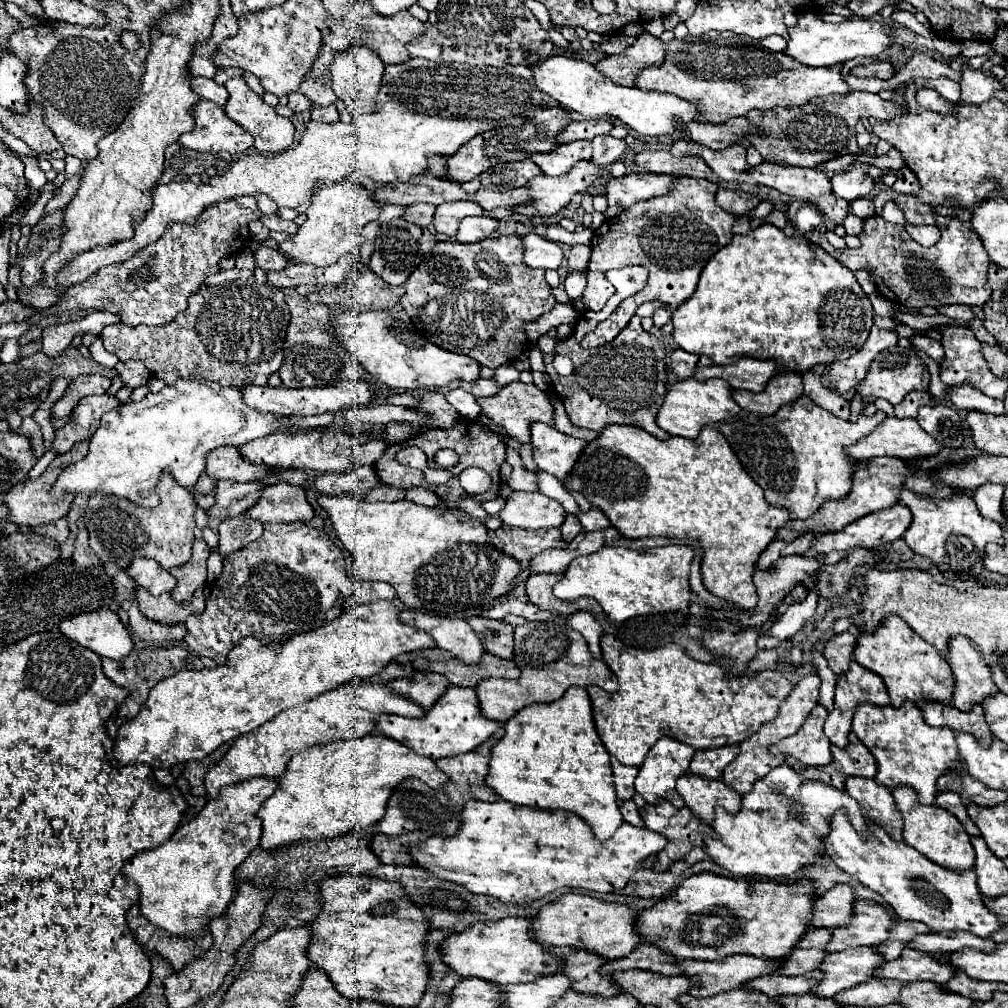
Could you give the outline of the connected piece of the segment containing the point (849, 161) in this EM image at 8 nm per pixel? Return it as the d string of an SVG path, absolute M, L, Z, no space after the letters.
M839 157L839 159L831 159L824 164L824 168L827 171L841 171L841 169L847 169L849 165L853 165L853 157Z

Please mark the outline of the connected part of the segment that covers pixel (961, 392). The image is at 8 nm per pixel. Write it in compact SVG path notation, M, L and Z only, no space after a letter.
M963 385L963 387L951 387L949 389L949 401L959 409L959 411L981 411L981 413L993 413L1001 415L1005 411L1003 401L993 399L977 391L975 387Z

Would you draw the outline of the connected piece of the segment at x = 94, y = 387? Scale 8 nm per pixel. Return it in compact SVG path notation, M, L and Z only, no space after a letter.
M83 375L69 383L65 395L59 403L53 405L51 413L57 417L69 417L73 413L73 407L79 403L79 399L87 395L103 395L111 387L111 379L99 377L99 375Z

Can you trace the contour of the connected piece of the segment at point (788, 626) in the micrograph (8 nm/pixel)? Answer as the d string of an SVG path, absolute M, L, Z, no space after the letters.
M811 591L803 603L789 605L785 609L785 613L779 617L779 621L773 623L773 627L759 637L757 645L761 649L765 649L765 647L779 647L781 641L787 641L789 637L793 637L803 627L803 623L809 617L813 617L815 607L817 607L817 593Z

